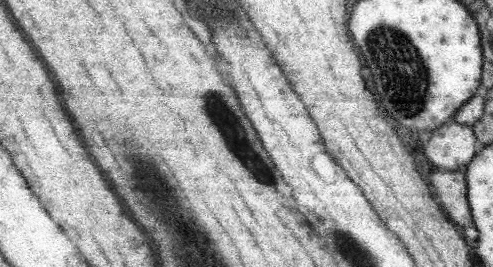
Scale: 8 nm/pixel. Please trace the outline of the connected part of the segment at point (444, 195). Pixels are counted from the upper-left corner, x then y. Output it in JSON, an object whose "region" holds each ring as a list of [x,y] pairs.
{"region":[[[435,170],[430,183],[441,200],[441,206],[450,219],[462,228],[474,224],[474,216],[468,199],[468,177],[464,170],[440,172]]]}

